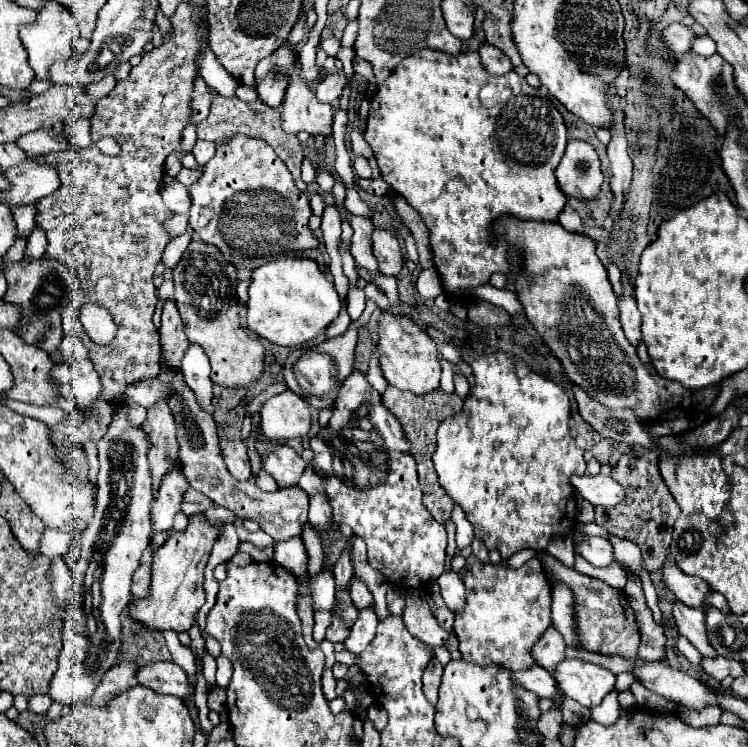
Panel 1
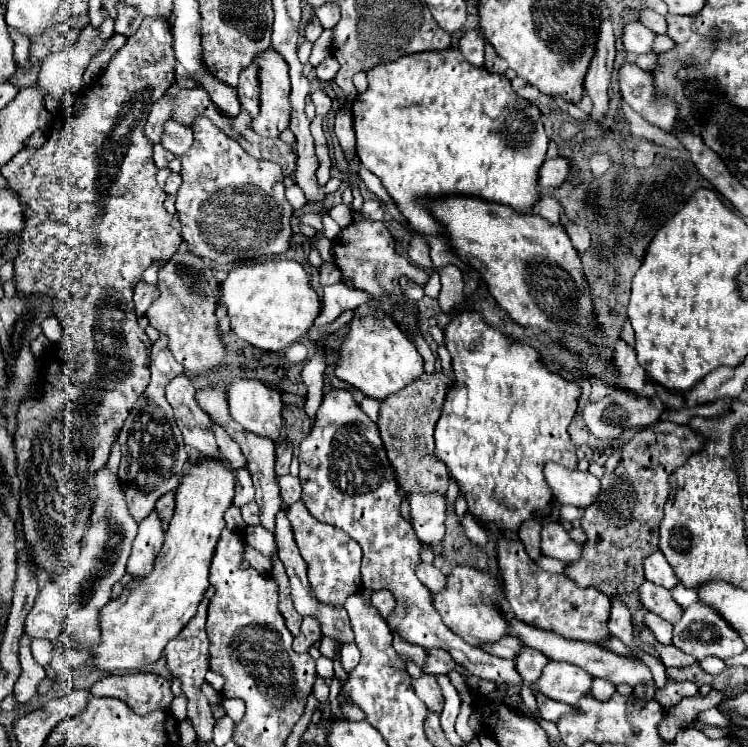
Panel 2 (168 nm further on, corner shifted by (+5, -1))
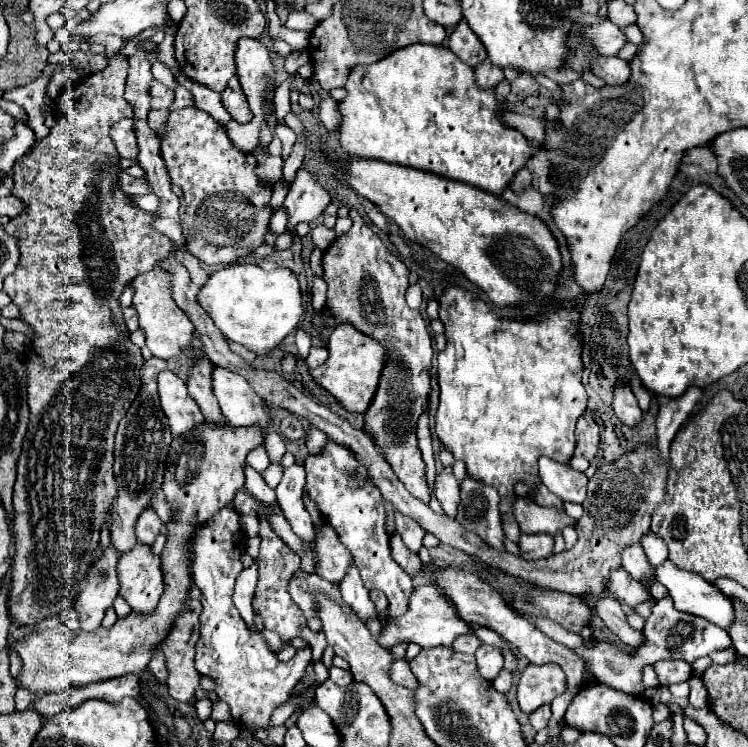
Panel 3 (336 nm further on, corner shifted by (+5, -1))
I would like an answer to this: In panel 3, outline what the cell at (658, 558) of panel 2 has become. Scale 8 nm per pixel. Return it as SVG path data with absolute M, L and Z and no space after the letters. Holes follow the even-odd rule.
M631 545L623 551L623 569L629 571L635 579L651 579L655 581L655 567L647 563L647 555L643 555L643 547Z

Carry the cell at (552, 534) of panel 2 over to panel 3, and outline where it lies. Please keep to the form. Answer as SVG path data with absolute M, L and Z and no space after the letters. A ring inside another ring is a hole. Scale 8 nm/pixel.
M521 535L519 539L523 559L545 559L553 555L553 537L551 535Z

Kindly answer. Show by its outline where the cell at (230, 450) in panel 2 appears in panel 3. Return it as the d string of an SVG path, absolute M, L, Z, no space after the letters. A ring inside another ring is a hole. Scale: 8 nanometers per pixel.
M245 465L243 467L243 473L245 473L245 489L257 497L261 503L275 503L277 505L277 499L275 499L275 491L265 483L265 479L261 477L261 473L257 473L253 467Z

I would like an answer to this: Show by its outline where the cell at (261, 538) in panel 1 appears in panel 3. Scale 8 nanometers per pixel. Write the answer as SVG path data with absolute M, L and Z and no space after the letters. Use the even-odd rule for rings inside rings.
M173 371L159 373L159 399L175 435L183 435L205 423L195 399L187 393L187 385Z

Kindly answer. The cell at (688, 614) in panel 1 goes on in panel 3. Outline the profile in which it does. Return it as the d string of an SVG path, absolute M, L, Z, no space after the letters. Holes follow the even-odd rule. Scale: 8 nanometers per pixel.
M623 569L611 573L611 579L609 579L609 585L607 587L609 587L609 591L619 601L625 601L629 607L637 607L639 603L643 603L643 599L651 599L653 601L649 587L643 587L641 581L635 581Z

